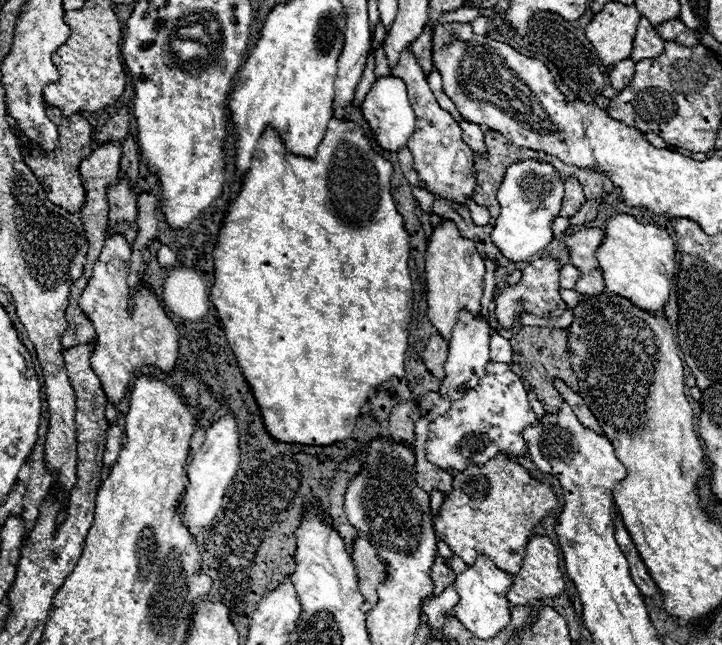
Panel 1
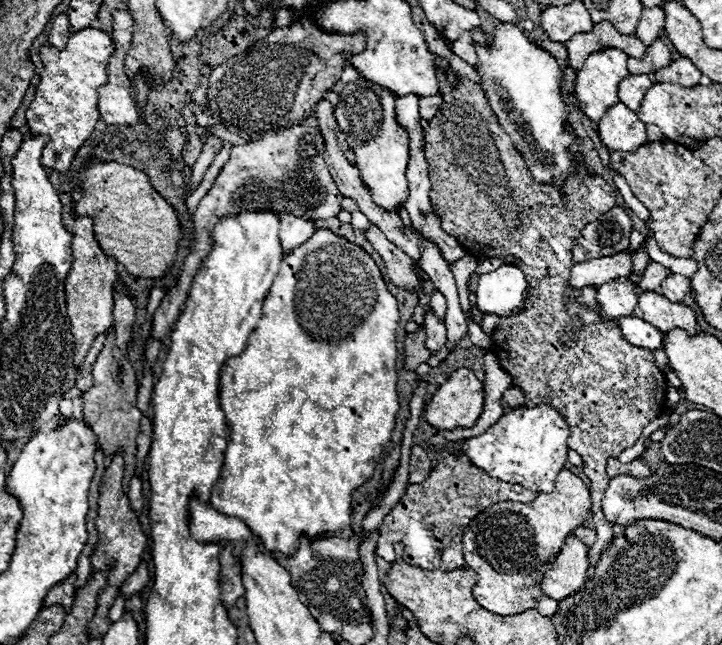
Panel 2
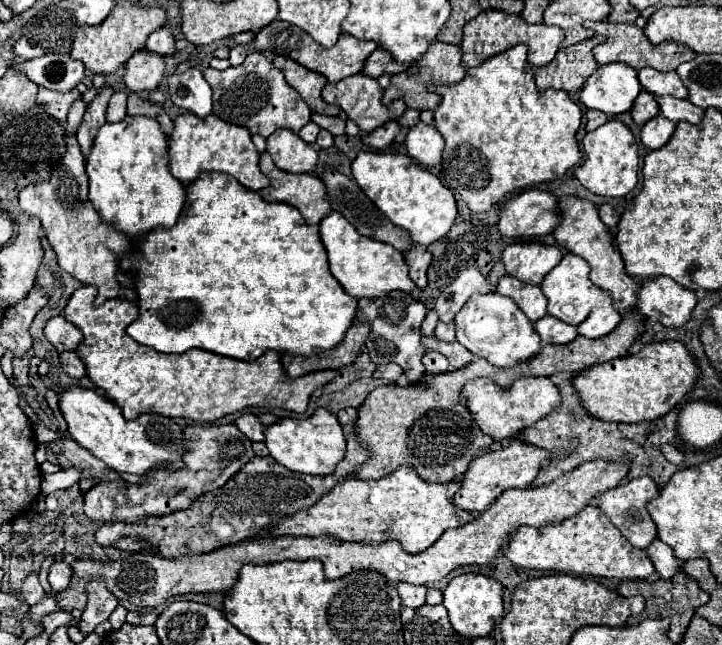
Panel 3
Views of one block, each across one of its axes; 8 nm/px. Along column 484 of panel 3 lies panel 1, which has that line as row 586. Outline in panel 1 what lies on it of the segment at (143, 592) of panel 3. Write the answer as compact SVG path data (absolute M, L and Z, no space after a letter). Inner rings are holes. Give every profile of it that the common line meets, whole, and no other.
M530 536L526 544L526 556L522 560L520 572L512 578L512 586L506 592L506 598L512 606L526 606L532 600L554 598L564 590L564 576L560 570L560 558L556 546L548 536Z

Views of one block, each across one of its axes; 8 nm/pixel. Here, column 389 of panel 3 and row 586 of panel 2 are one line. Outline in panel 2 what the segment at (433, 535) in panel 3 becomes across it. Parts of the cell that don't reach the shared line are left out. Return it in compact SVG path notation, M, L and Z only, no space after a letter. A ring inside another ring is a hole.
M562 468L556 476L554 490L540 494L532 502L498 502L480 512L464 532L464 560L466 566L478 574L478 582L472 588L474 598L482 608L500 616L520 614L524 610L538 610L544 616L552 616L558 602L540 592L540 582L552 560L558 556L562 542L574 528L582 526L590 514L590 490L588 486Z

